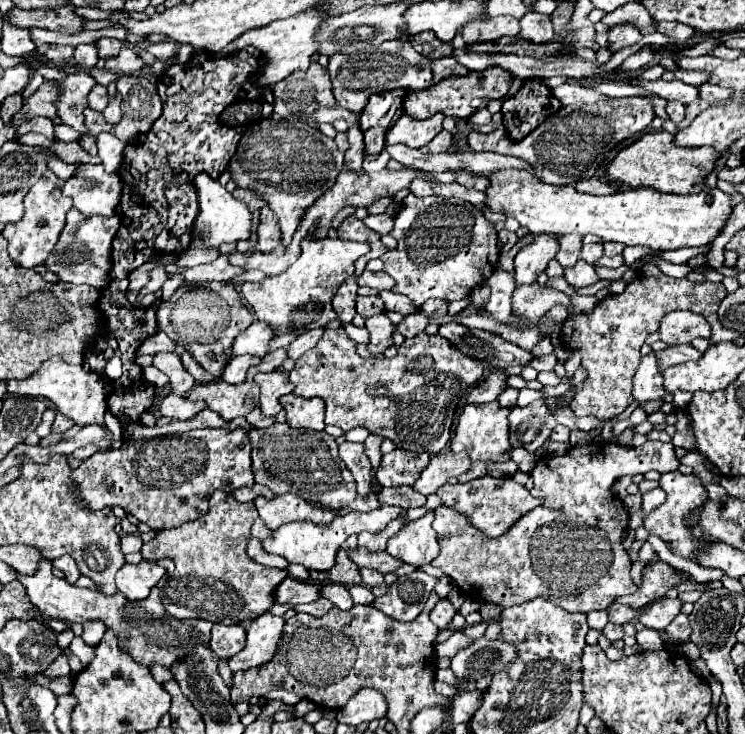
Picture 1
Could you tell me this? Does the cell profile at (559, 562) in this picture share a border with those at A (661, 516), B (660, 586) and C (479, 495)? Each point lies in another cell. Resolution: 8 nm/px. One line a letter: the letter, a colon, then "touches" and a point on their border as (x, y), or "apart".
A: touches (669, 471)
B: touches (624, 594)
C: touches (507, 529)

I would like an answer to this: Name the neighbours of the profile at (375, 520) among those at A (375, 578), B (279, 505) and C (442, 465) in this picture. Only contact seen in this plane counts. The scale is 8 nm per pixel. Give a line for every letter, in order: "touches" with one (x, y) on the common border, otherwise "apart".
A: apart
B: touches (306, 521)
C: apart

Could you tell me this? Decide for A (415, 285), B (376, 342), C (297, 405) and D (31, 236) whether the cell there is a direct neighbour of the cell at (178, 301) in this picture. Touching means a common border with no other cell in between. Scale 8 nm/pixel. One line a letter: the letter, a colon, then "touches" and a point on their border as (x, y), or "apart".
A: apart
B: apart
C: apart
D: apart

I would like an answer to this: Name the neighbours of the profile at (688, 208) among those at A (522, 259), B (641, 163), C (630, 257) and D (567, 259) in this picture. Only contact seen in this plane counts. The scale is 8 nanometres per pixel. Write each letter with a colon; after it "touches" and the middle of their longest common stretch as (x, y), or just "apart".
A: touches (546, 233)
B: touches (663, 191)
C: touches (644, 246)
D: touches (571, 233)

